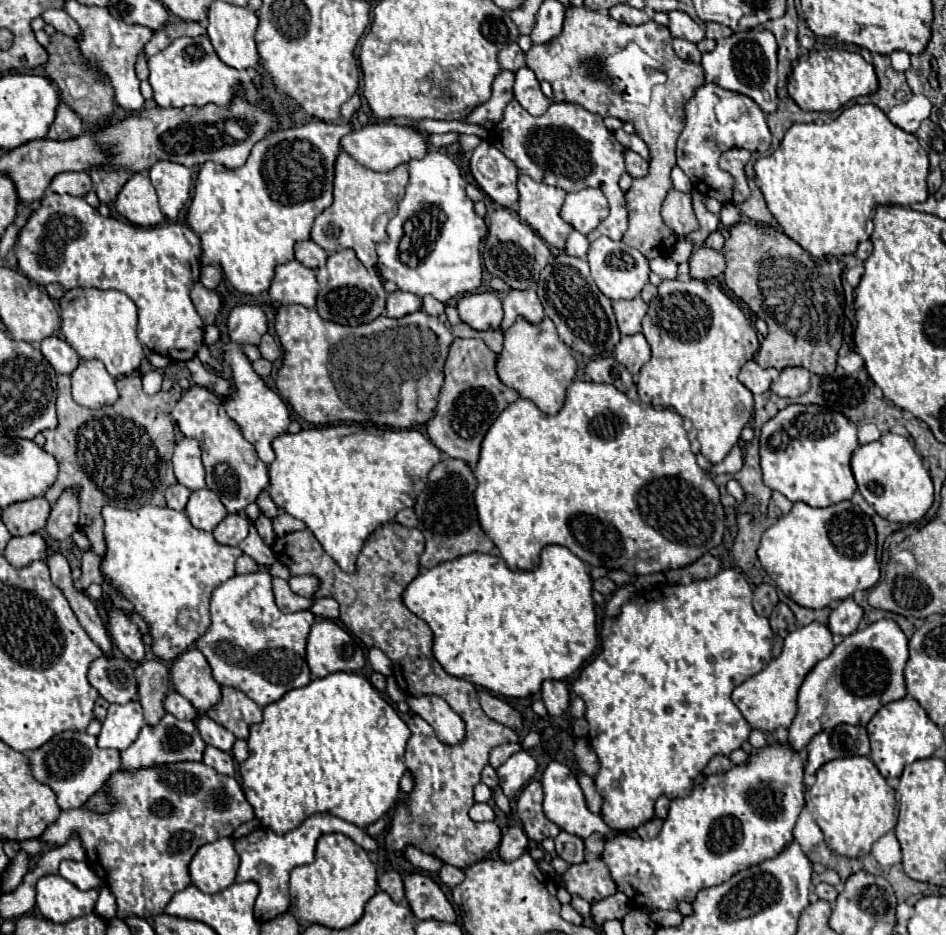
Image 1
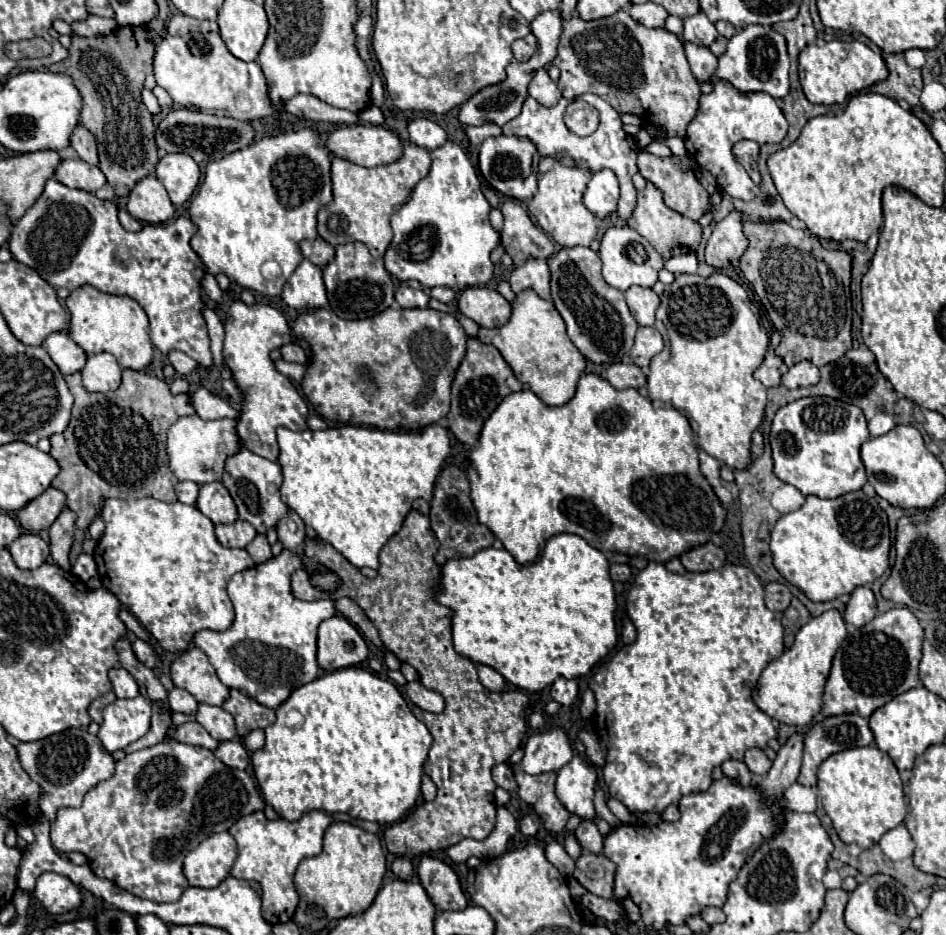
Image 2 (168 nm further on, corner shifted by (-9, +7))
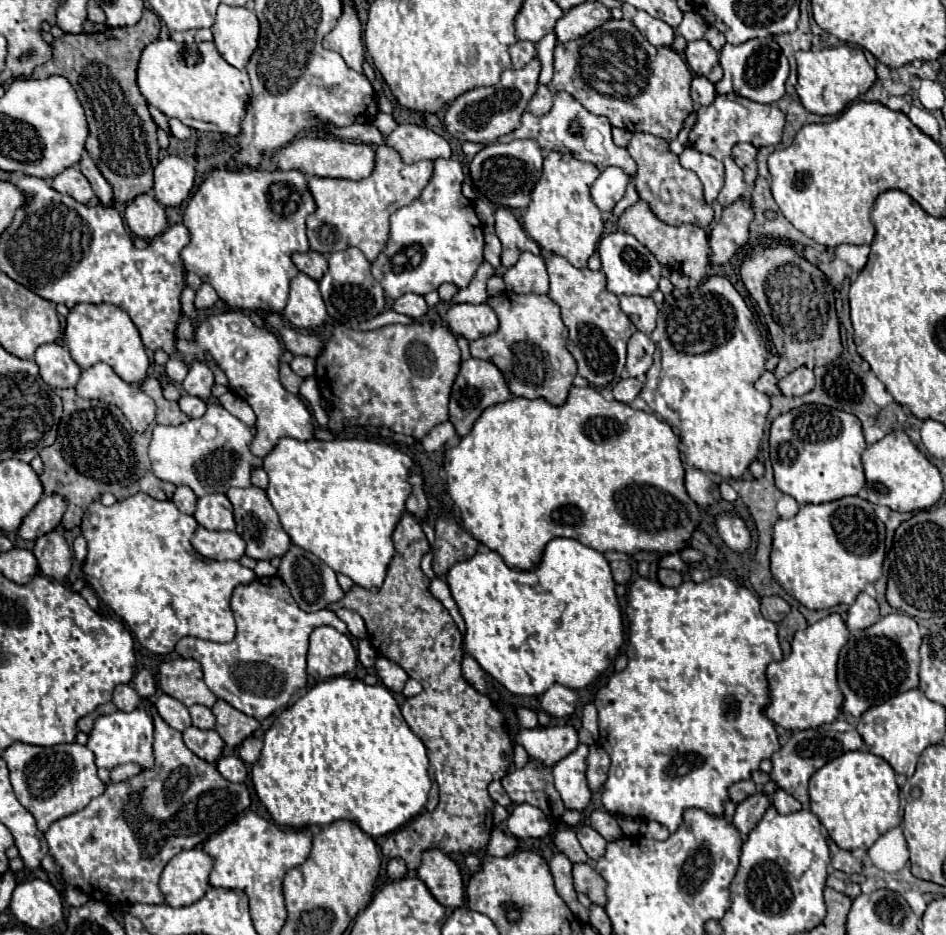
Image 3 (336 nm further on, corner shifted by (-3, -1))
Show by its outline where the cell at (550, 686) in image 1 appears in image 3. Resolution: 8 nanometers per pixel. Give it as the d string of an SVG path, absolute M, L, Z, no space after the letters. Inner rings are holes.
M552 685L540 699L542 709L552 717L566 717L566 715L574 713L576 701L578 701L578 697L576 697L574 689L568 689L564 685Z

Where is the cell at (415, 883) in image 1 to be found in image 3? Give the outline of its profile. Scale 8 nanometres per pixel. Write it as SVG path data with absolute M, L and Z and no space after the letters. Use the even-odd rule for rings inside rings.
M430 849L422 853L418 877L428 885L438 903L458 909L464 901L464 881L458 863L444 851Z

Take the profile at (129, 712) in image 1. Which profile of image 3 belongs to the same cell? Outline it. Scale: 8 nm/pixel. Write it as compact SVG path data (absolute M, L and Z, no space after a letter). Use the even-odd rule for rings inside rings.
M134 709L132 713L116 711L112 715L102 715L94 721L94 727L88 735L88 749L96 757L96 767L104 767L112 771L124 763L136 763L142 771L154 767L154 723L152 717L144 709Z

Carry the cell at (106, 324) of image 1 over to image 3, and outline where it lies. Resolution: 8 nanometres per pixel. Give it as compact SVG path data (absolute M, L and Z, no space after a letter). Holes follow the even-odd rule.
M80 303L70 309L70 315L66 319L66 331L64 331L66 345L70 349L72 359L78 363L80 369L88 369L96 363L110 365L118 377L122 377L126 383L140 385L148 377L150 361L146 355L146 349L142 345L140 333L132 319L114 305L88 305Z

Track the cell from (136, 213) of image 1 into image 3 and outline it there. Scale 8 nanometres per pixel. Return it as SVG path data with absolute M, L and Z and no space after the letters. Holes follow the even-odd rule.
M138 195L132 199L124 211L126 225L136 237L154 239L166 229L164 207L150 195Z

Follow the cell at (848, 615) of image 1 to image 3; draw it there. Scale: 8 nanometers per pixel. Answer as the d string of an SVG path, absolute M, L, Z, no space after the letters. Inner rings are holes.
M860 593L856 603L848 611L846 625L854 633L854 631L860 631L860 629L866 629L866 627L874 625L878 619L880 619L880 613L878 613L876 599L872 599L866 593Z

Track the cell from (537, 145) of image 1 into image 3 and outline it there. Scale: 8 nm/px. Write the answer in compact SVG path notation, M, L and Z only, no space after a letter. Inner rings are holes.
M560 91L554 95L554 105L550 109L550 113L542 115L542 117L536 117L536 115L530 115L528 111L522 115L522 123L516 131L500 137L498 141L500 143L510 143L514 139L534 139L540 143L540 147L544 151L560 151L564 155L572 155L580 161L588 161L588 163L594 163L600 171L610 167L610 165L616 165L616 167L622 167L628 175L636 175L636 163L634 159L630 157L630 153L622 147L618 147L614 141L612 141L612 133L610 133L610 123L606 117L596 117L592 113L588 113L570 93L566 91ZM572 121L578 121L580 123L580 131L578 133L572 133L570 131L570 125Z

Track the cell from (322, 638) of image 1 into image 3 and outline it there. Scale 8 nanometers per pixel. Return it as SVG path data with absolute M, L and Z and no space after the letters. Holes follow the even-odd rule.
M316 627L310 633L308 675L314 679L330 679L346 675L356 667L356 649L350 639L334 627Z

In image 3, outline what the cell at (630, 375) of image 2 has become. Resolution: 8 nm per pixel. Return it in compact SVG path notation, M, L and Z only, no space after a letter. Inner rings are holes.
M629 377L618 381L614 385L612 393L614 393L614 399L616 401L620 401L620 403L632 403L638 397L638 393L640 393L643 386L644 382L640 378Z

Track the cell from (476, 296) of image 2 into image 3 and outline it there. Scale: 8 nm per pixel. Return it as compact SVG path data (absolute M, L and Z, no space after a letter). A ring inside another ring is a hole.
M458 303L452 305L446 313L446 323L452 333L466 337L468 341L486 337L498 329L498 317L490 309L490 305L470 305L470 303Z

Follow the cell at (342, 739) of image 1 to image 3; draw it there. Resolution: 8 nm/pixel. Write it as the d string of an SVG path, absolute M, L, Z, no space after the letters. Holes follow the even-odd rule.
M348 677L316 683L276 715L276 721L264 735L262 755L252 765L252 781L260 801L278 825L322 827L346 819L372 837L384 837L416 817L426 805L432 785L426 747L410 731L392 693L382 685L366 685Z

